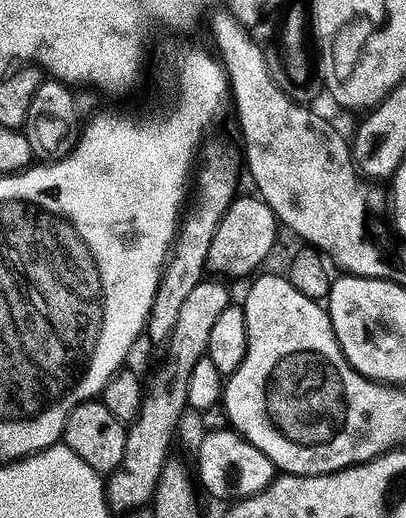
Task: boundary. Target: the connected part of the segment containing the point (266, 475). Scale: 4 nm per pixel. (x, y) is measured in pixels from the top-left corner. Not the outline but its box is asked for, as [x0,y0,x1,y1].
[196,429,276,501]

